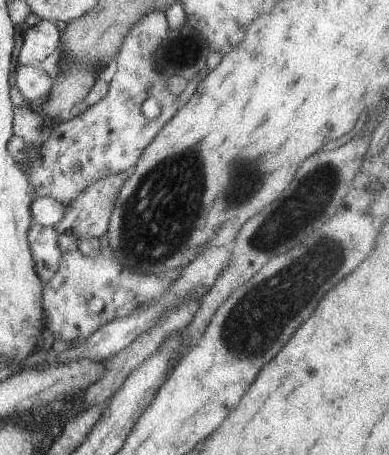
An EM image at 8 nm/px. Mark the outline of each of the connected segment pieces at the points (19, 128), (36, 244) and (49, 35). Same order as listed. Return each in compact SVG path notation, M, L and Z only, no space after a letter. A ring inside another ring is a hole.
M35 106L13 107L12 131L20 136L27 145L38 147L55 125L45 125L44 119Z
M33 224L26 234L34 260L34 269L42 283L46 283L58 269L61 260L58 233L52 227Z
M39 19L35 25L29 26L22 36L18 65L39 66L55 50L60 33L54 21L48 19Z

